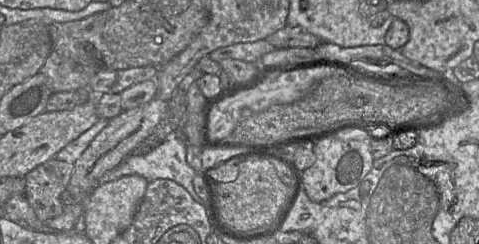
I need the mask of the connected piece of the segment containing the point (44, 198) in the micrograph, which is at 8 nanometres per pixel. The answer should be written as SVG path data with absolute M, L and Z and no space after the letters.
M53 158L24 176L24 196L41 222L45 223L62 214L62 194L67 189L73 171L74 164Z

